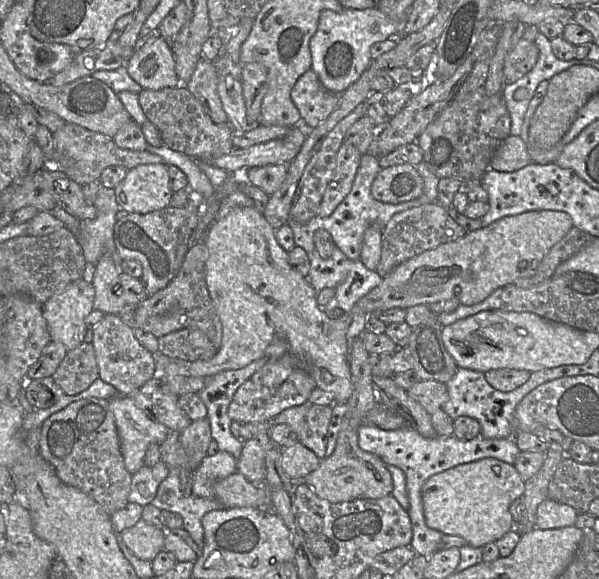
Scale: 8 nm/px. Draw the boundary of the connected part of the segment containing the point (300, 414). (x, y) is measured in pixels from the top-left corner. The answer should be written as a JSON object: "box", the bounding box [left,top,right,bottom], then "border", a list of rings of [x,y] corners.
{"box":[268,401,333,460],"border":[[[306,401],[302,405],[283,410],[268,420],[271,425],[287,424],[296,433],[297,440],[312,450],[321,460],[325,457],[328,429],[333,407]]]}

